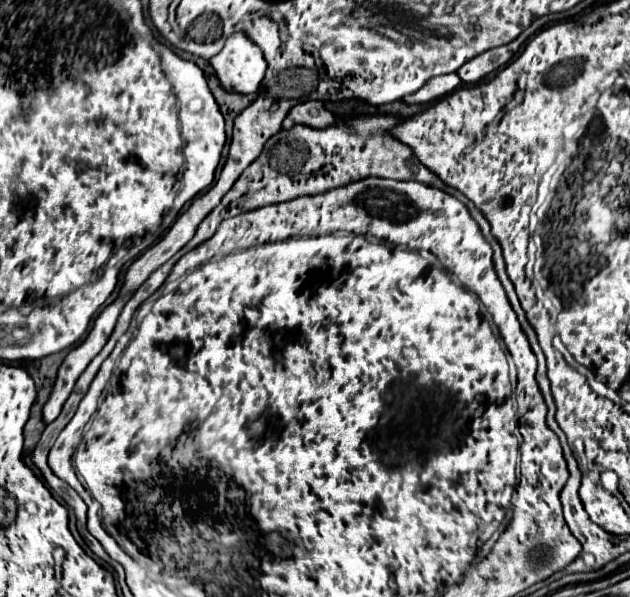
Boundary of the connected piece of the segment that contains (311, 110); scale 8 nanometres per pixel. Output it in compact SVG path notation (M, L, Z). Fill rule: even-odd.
M303 101L303 103L297 103L285 117L283 121L283 129L291 129L293 125L311 125L311 127L327 127L335 121L333 113L329 113L321 101Z

